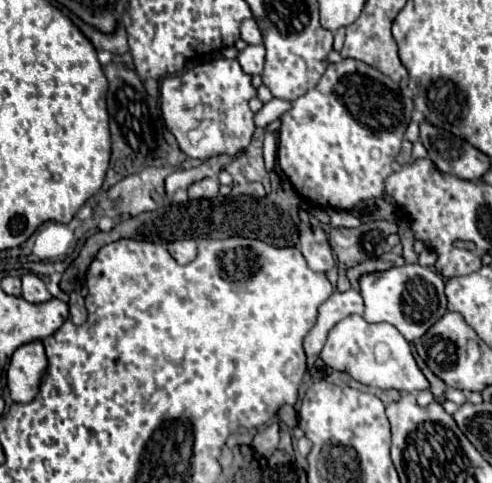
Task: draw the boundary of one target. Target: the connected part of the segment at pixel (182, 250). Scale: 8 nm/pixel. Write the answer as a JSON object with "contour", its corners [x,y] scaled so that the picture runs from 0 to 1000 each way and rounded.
{"contour":[[[370,495],[370,499],[350,499],[341,507],[341,520],[366,549],[378,549],[398,532],[402,511],[398,511],[394,495]]]}

